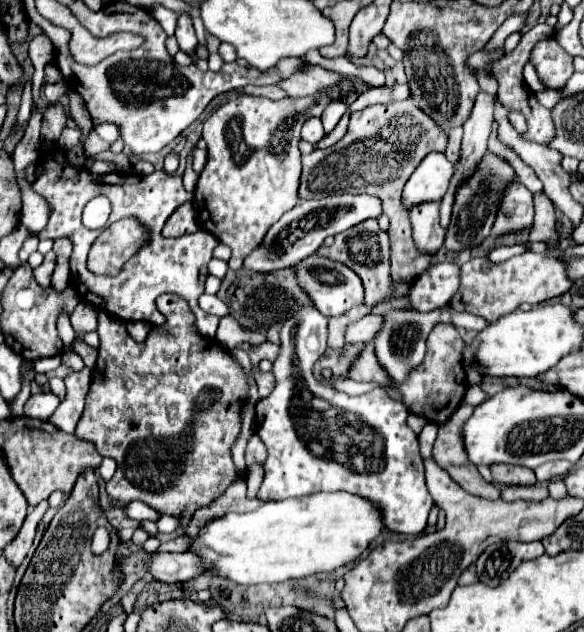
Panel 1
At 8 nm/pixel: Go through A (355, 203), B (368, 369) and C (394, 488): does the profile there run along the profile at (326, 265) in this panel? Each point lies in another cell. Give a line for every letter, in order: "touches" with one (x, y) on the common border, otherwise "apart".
A: touches (303, 259)
B: apart
C: touches (319, 310)

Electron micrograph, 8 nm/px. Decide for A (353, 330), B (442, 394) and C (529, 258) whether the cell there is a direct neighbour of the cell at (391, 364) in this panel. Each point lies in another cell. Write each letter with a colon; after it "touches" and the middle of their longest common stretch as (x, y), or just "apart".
A: touches (377, 330)
B: touches (425, 349)
C: touches (482, 317)

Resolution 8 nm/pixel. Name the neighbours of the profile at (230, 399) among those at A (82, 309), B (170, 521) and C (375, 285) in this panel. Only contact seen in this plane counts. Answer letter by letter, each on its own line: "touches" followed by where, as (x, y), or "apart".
A: touches (97, 320)
B: touches (176, 515)
C: apart

